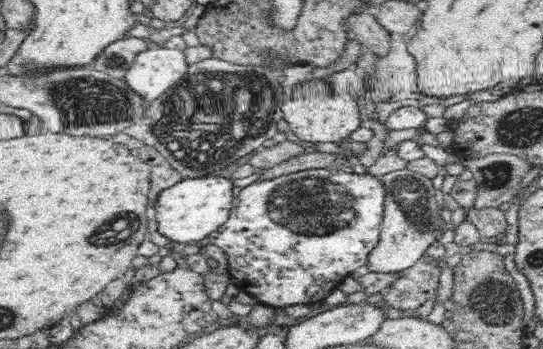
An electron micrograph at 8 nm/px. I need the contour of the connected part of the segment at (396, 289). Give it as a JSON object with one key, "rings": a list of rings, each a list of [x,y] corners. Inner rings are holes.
{"rings":[[[435,242],[415,266],[401,270],[403,276],[383,292],[386,304],[402,311],[415,310],[433,298],[439,290],[439,275],[442,272],[439,262],[445,257],[445,252],[443,245]]]}

